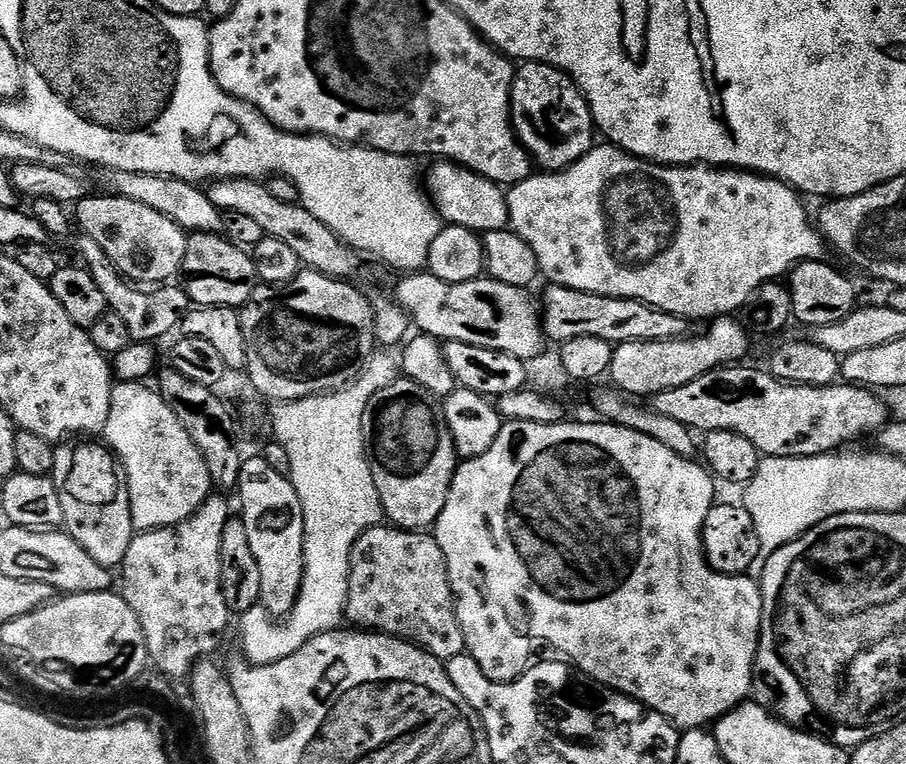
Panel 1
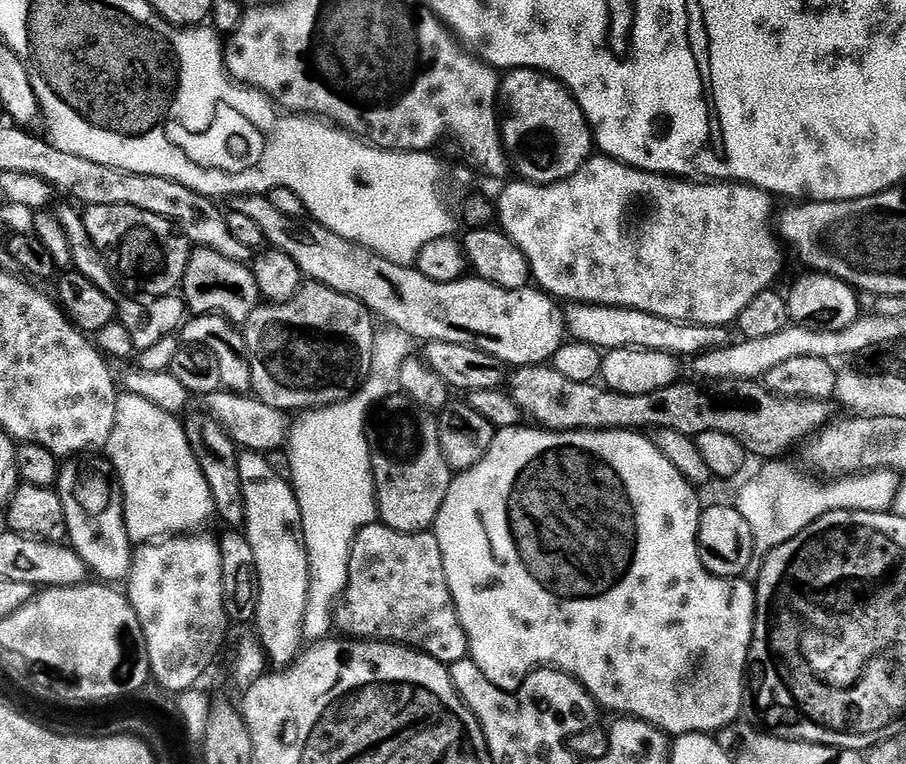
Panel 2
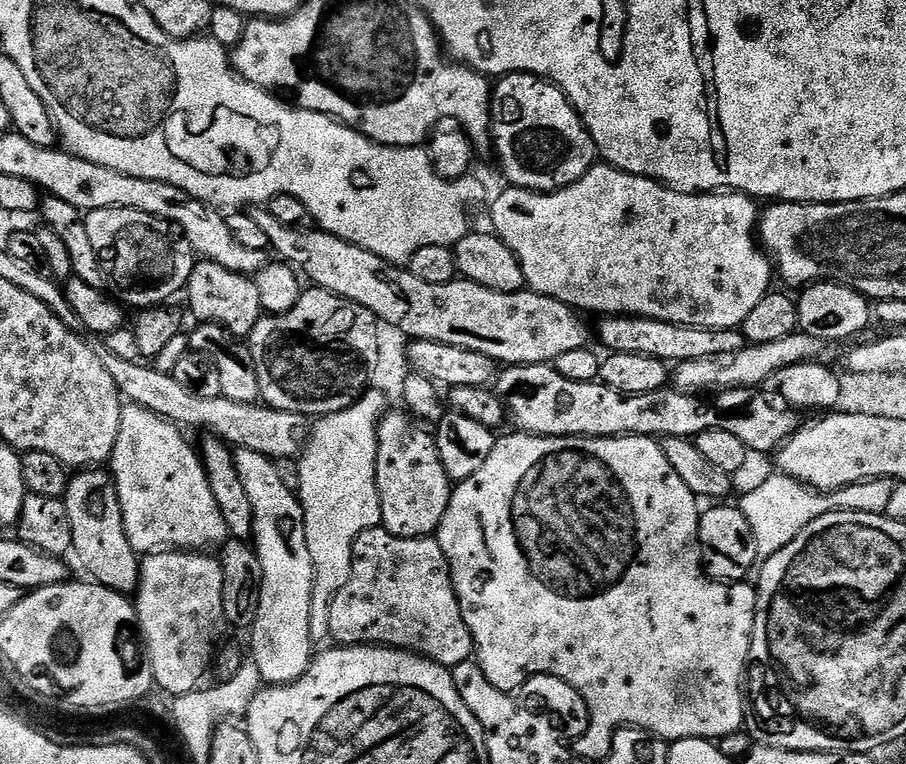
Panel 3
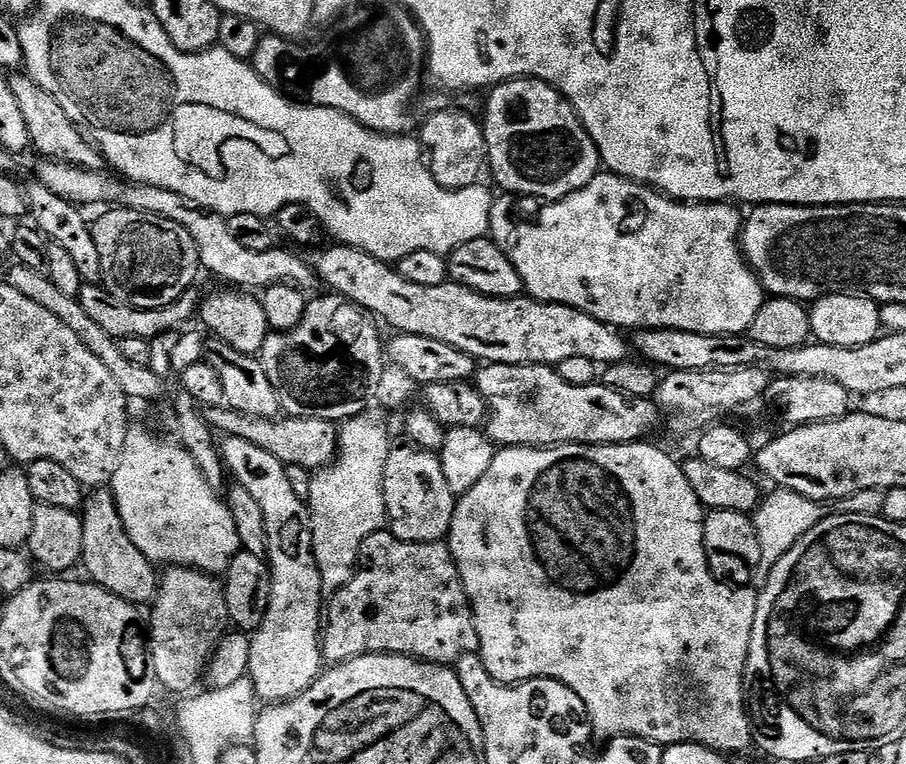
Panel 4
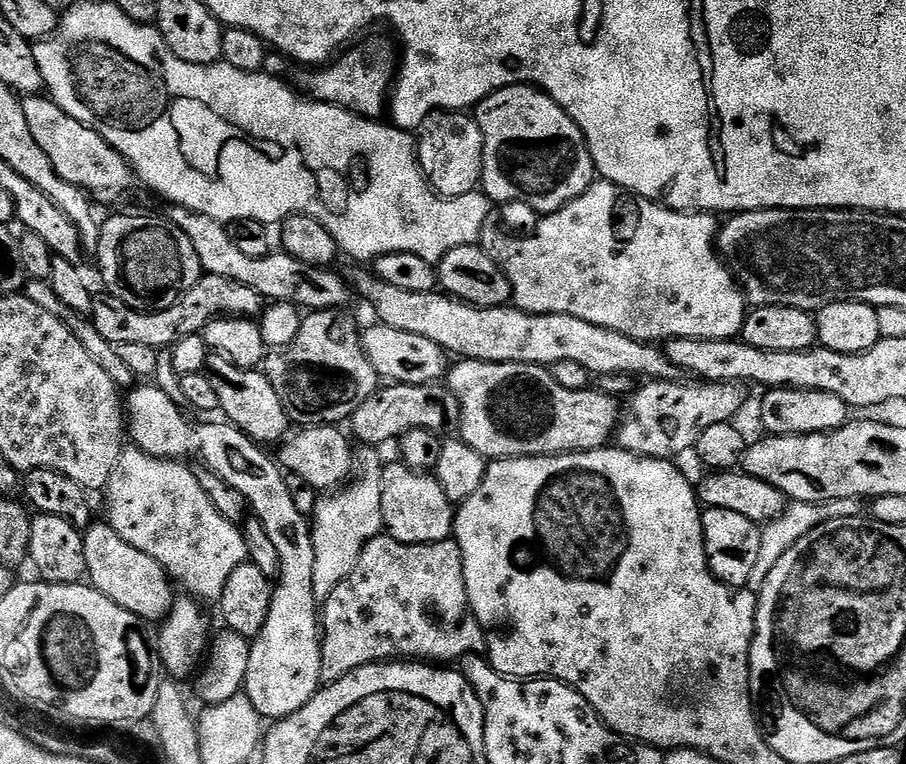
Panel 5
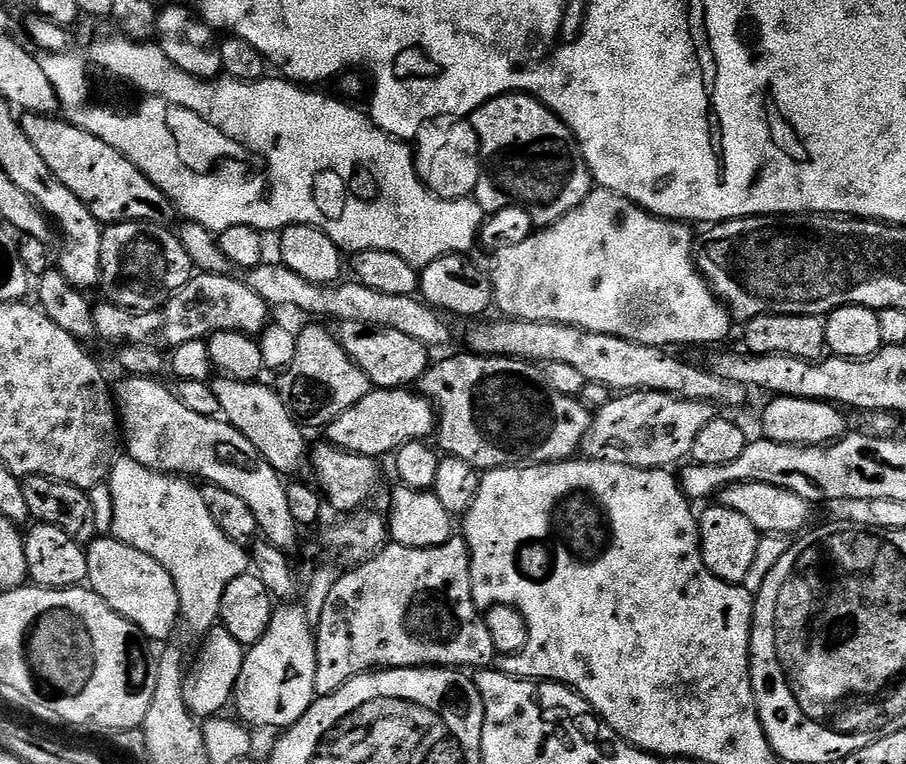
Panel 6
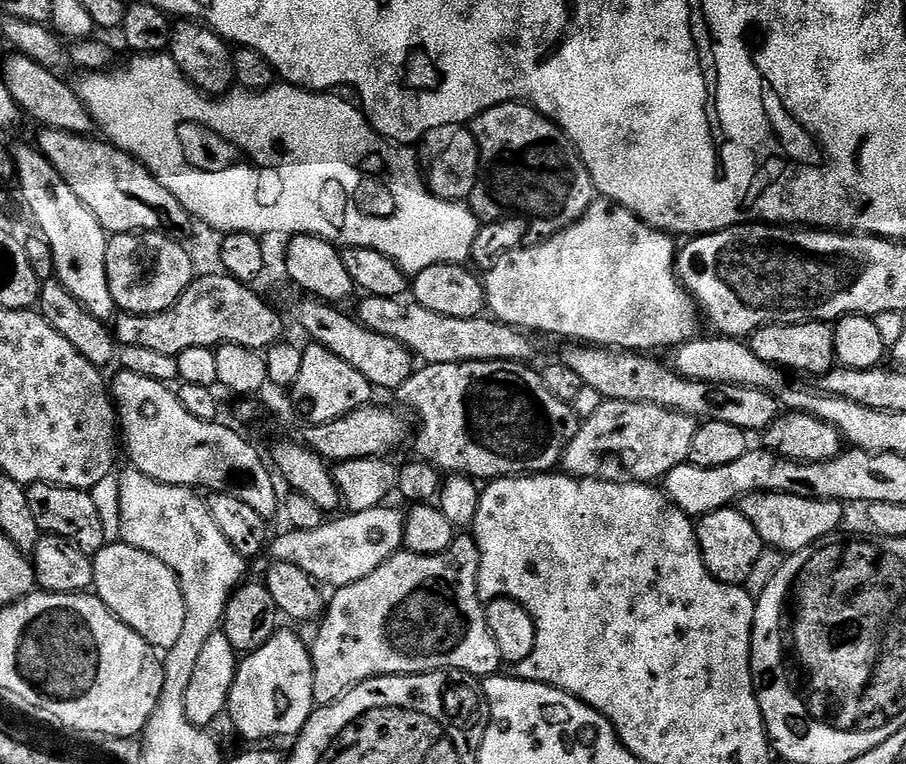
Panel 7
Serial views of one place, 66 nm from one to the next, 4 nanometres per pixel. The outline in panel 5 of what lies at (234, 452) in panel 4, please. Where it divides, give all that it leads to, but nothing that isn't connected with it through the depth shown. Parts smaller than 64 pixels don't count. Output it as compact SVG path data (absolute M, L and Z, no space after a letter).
M133 387L126 396L126 428L130 433L130 440L135 447L146 454L157 456L163 460L180 460L187 452L200 452L203 467L209 468L222 482L234 486L238 494L248 503L251 515L266 526L266 535L274 550L278 550L280 559L280 575L272 590L272 601L266 622L262 630L251 641L250 662L246 666L246 678L242 692L253 703L254 710L268 722L285 720L290 714L302 710L306 702L322 687L320 678L320 638L322 624L318 619L318 606L314 602L314 542L309 517L298 514L294 501L290 498L290 490L286 490L285 473L279 463L267 456L265 449L256 441L240 431L235 424L221 422L221 424L196 424L192 428L190 421L184 417L185 413L160 388Z

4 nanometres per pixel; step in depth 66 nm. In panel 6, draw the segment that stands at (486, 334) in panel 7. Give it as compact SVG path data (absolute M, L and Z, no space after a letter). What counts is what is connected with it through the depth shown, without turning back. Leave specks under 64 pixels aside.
M265 262L257 268L247 269L246 282L273 309L301 308L308 316L333 316L333 321L336 322L349 320L362 326L398 330L401 334L410 334L410 338L418 338L418 342L427 344L432 350L452 340L452 328L444 321L447 319L437 309L425 304L423 299L416 296L382 294L359 282L315 284L314 281L306 279L302 274L279 262Z

